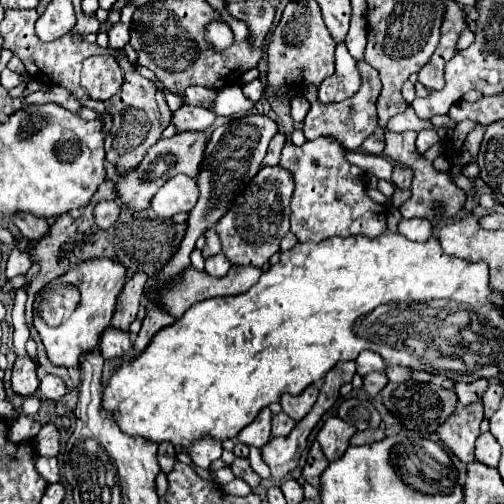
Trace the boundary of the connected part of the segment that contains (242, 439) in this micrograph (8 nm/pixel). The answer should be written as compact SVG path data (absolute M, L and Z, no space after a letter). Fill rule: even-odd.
M263 409L257 415L257 419L251 425L243 427L237 435L239 443L247 447L257 447L257 449L261 449L269 439L271 439L271 411L269 409Z

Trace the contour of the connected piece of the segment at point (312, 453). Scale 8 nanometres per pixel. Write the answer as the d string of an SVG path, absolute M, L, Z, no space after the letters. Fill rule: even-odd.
M315 441L315 443L311 445L311 449L309 449L307 463L305 463L305 467L303 467L303 479L305 479L307 483L311 483L313 487L319 487L319 477L321 477L321 473L325 471L327 465L329 465L329 461L325 459L319 443Z

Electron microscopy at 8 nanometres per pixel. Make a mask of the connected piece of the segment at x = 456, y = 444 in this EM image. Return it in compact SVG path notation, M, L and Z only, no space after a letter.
M475 401L467 407L457 407L453 415L441 425L439 439L441 443L459 457L463 463L475 461L473 447L475 439L481 433L479 423L483 421L483 401Z

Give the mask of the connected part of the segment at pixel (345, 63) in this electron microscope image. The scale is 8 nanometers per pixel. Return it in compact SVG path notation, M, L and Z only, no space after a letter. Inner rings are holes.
M337 43L337 69L319 85L319 97L323 103L341 101L359 89L359 75L355 59L349 55L347 47Z

